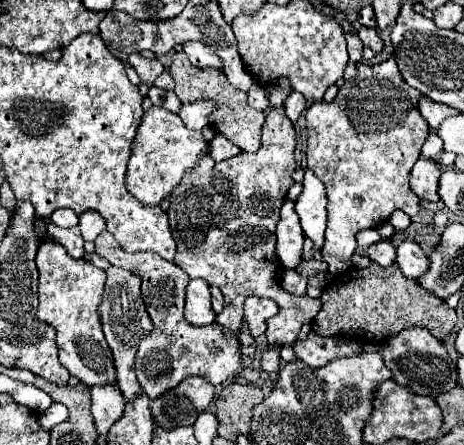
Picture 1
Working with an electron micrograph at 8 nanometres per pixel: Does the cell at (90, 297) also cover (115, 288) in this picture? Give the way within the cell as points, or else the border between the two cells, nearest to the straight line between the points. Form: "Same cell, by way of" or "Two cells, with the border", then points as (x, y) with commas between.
Two cells, with the border (105, 270), (107, 279), (105, 280), (103, 297), (97, 312), (99, 313), (106, 341), (114, 354), (116, 373)

